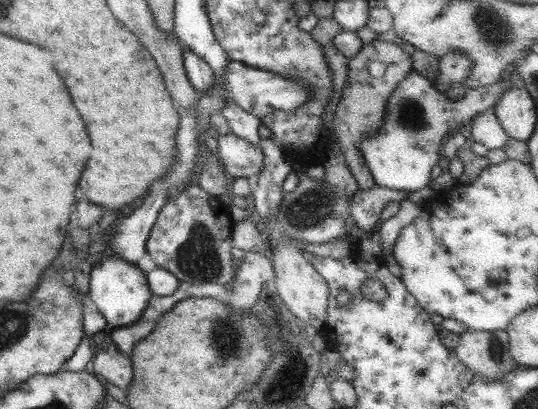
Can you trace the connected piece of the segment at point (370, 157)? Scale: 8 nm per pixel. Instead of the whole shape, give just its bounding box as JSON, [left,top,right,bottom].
[360,69,509,192]

